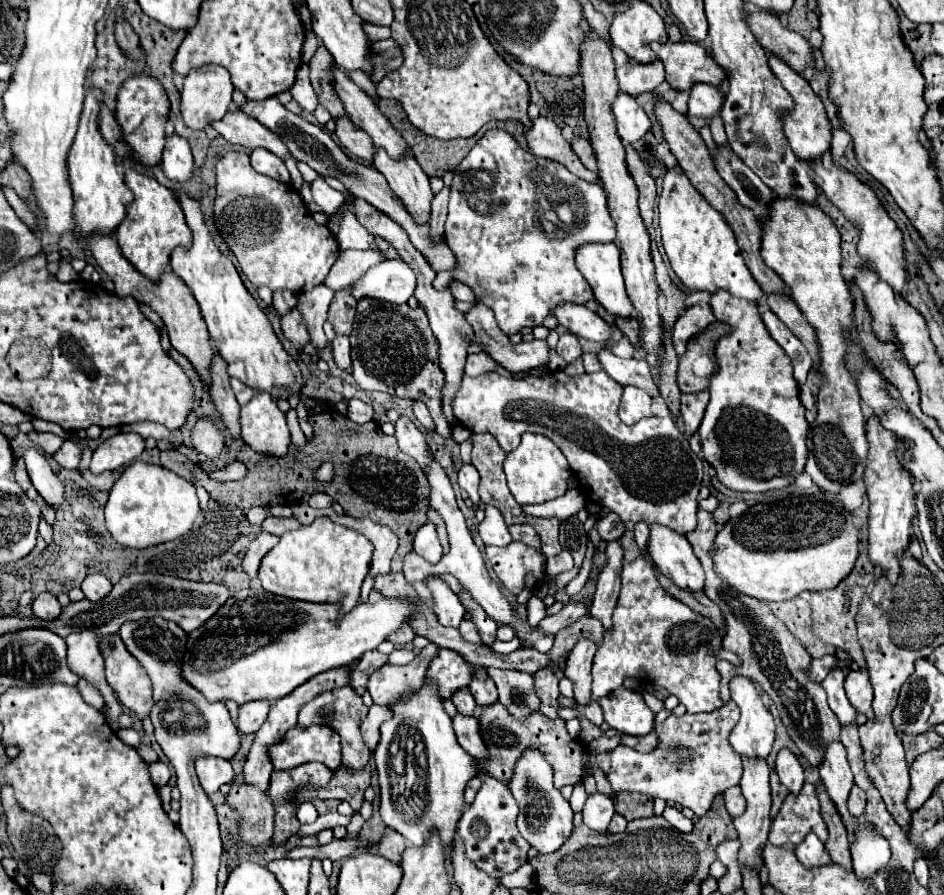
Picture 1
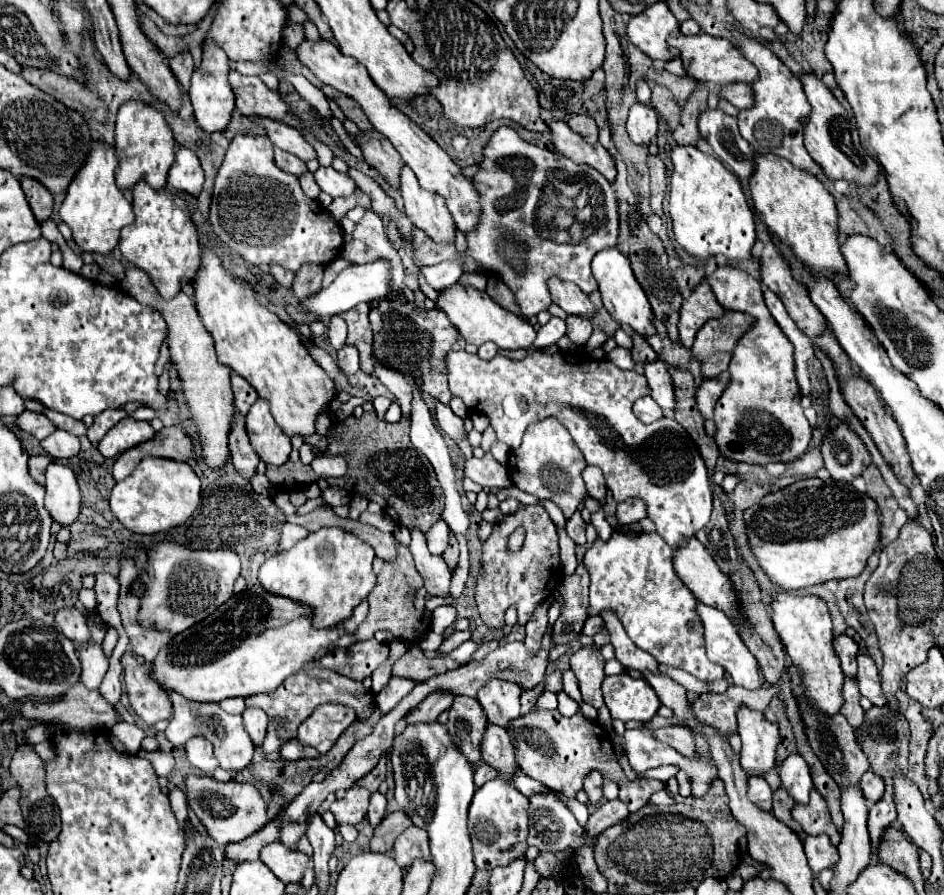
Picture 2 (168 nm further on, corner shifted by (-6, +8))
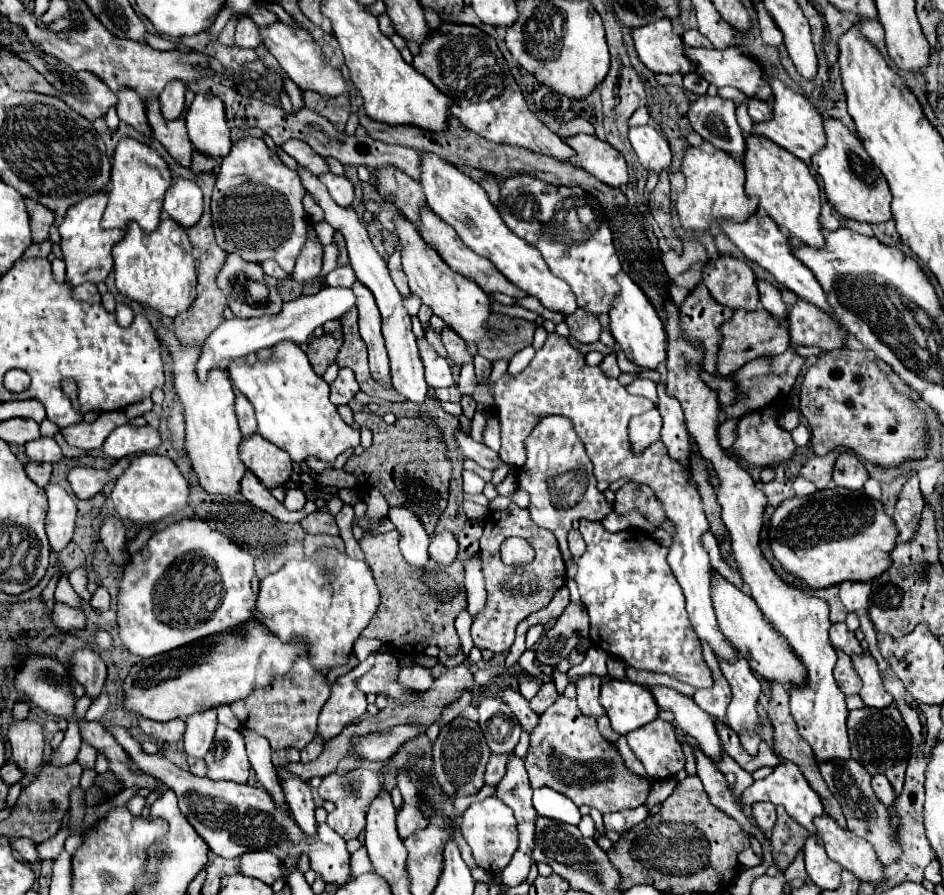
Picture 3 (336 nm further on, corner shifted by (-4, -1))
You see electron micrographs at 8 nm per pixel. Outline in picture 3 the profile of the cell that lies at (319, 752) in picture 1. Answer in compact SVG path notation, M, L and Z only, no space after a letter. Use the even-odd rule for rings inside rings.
M371 652L367 660L359 662L357 668L337 678L337 682L331 688L331 696L325 702L321 714L319 714L319 726L317 732L329 740L335 738L347 724L355 722L367 708L365 694L355 686L355 682L367 674L375 664L377 652Z

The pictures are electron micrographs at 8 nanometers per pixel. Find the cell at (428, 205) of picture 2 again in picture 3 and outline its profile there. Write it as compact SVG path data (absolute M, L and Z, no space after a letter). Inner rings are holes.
M423 208L421 212L421 236L423 240L427 240L427 244L431 244L439 254L441 258L445 258L445 262L455 270L455 272L461 272L463 276L475 280L487 294L493 294L493 292L501 292L501 294L507 294L507 296L513 296L513 298L525 298L529 296L527 292L523 292L521 288L517 288L515 284L509 284L509 280L505 280L505 276L501 276L501 272L497 272L497 268L493 268L493 264L489 260L485 260L483 256L475 254L473 250L469 250L461 238L457 236L457 232L445 224L441 218L437 218L429 208Z

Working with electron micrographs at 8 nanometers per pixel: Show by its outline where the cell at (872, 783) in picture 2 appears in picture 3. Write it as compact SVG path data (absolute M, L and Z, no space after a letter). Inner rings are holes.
M883 774L873 776L873 790L875 790L877 798L879 798L885 806L891 806L891 804L895 802L895 790L893 790L893 786L889 784L889 780L887 780Z

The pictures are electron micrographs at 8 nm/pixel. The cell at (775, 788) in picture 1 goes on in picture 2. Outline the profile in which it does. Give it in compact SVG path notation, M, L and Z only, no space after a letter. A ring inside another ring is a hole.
M779 787L777 791L775 791L775 795L773 795L773 815L781 821L781 823L785 823L787 827L791 827L795 833L801 833L799 831L799 825L791 819L791 815L789 815L789 811L791 811L791 807L795 805L795 801L791 799L791 795L787 793L787 791L783 791L783 787Z

